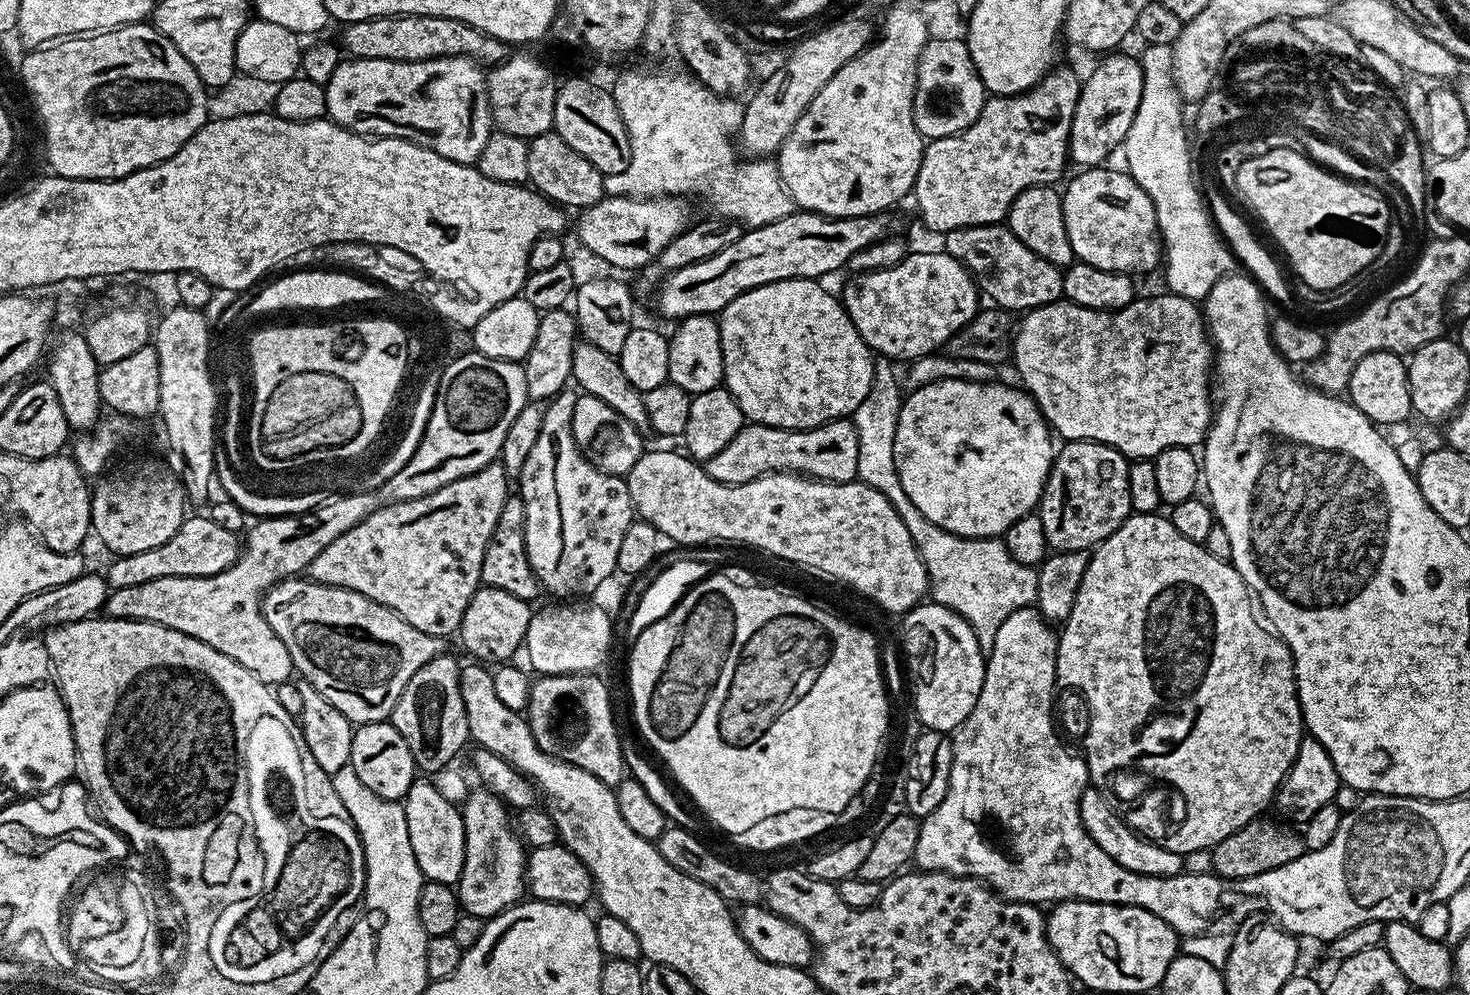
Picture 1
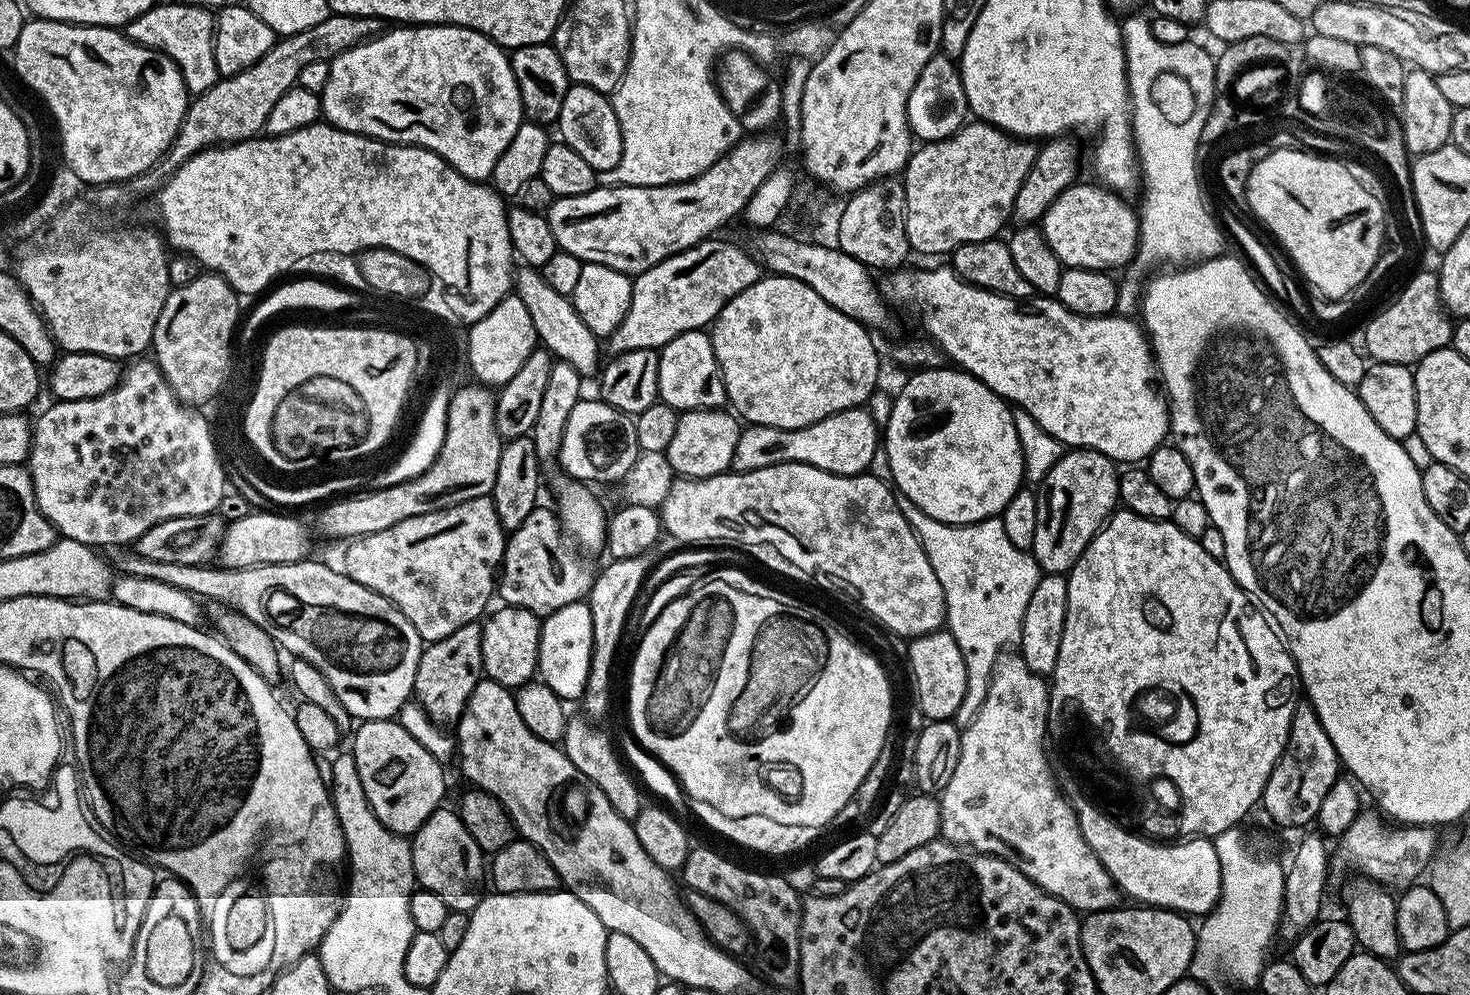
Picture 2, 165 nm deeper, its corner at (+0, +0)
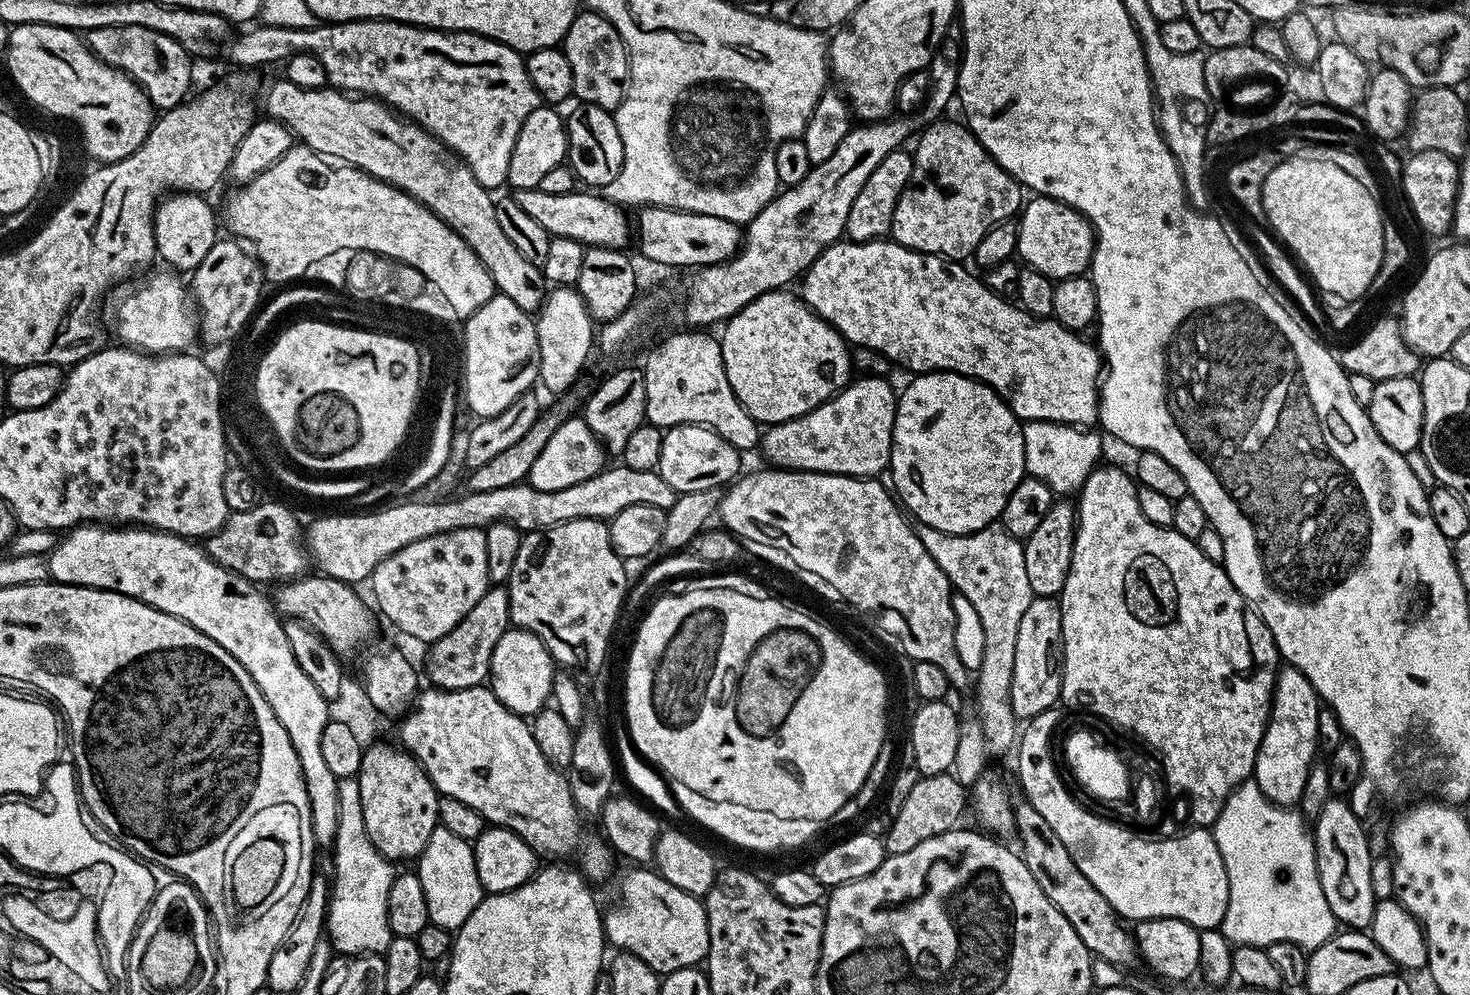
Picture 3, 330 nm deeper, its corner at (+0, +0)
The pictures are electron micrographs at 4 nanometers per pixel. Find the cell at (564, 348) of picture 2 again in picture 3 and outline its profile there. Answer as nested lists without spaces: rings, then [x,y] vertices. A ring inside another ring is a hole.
[[[277,78],[268,88],[268,97],[263,97],[262,104],[268,107],[267,115],[273,120],[282,120],[284,125],[292,131],[293,137],[301,145],[319,152],[325,158],[336,162],[343,162],[353,168],[360,168],[374,178],[385,180],[395,188],[403,188],[419,204],[425,204],[442,222],[449,224],[452,229],[478,254],[482,266],[496,283],[496,292],[510,298],[522,306],[522,310],[529,314],[540,311],[546,295],[546,281],[541,265],[529,262],[524,255],[506,238],[502,226],[498,226],[496,213],[496,200],[493,193],[480,185],[478,178],[474,178],[472,169],[442,143],[437,136],[431,136],[421,124],[405,118],[401,113],[391,109],[382,100],[371,96],[349,94],[339,91],[331,86],[318,90],[306,90],[302,86],[294,86],[294,82]]]

